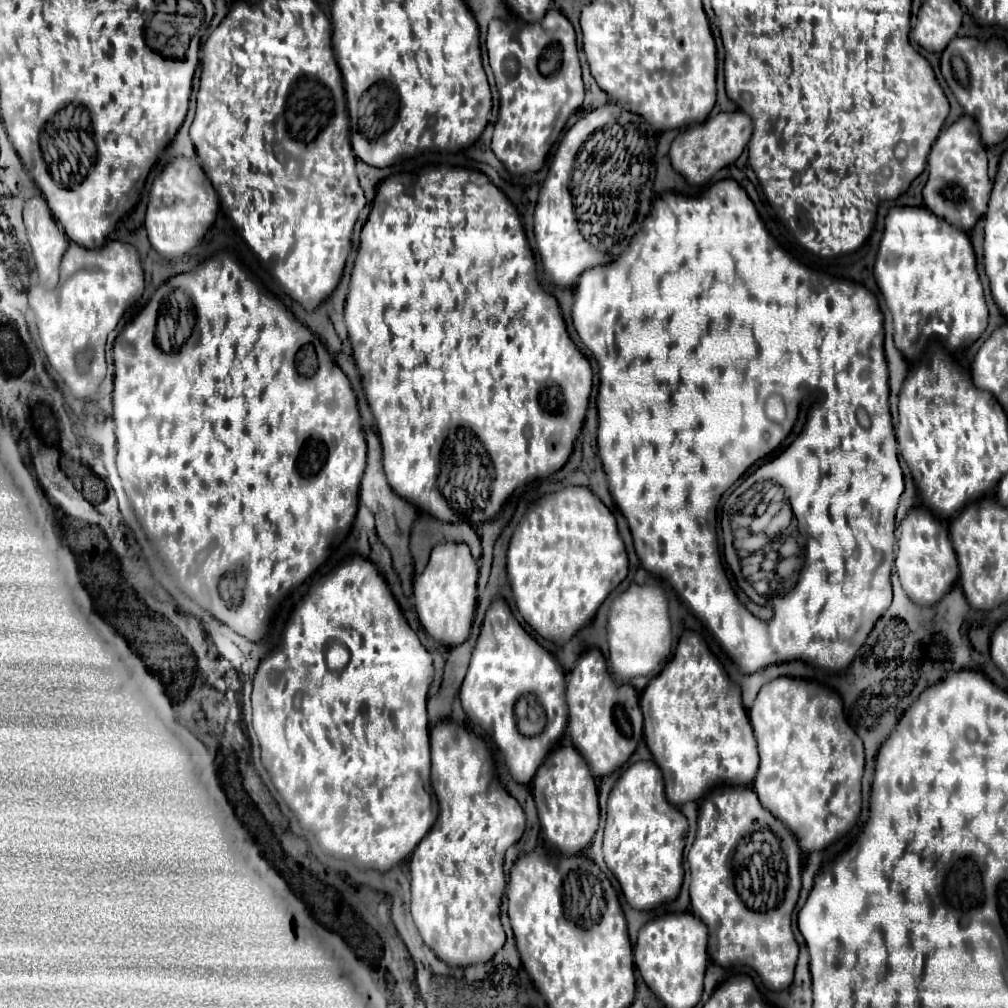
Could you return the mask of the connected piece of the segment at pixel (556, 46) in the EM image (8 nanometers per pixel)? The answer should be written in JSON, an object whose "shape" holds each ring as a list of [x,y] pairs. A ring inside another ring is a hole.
{"shape":[[[548,10],[542,22],[534,24],[532,36],[518,36],[518,26],[512,22],[492,20],[486,48],[500,92],[500,114],[494,126],[492,152],[510,174],[534,174],[544,166],[568,118],[584,102],[574,28],[558,10]]]}

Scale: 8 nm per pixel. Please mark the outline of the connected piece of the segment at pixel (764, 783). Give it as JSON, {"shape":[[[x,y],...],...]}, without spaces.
{"shape":[[[776,678],[762,686],[748,714],[760,752],[760,770],[752,784],[760,804],[796,836],[804,852],[824,850],[854,826],[854,816],[858,820],[862,810],[860,780],[864,774],[864,746],[860,736],[856,740],[856,732],[846,720],[840,696],[834,690],[826,692],[824,686],[814,682]]]}

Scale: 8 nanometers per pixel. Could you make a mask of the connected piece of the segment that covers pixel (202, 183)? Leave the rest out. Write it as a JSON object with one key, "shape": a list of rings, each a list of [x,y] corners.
{"shape":[[[190,158],[172,160],[154,180],[146,210],[146,232],[152,248],[166,260],[188,254],[200,244],[218,214],[216,190],[208,182],[200,164]]]}

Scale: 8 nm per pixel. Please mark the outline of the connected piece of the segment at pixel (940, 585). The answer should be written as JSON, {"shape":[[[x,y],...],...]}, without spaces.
{"shape":[[[912,508],[900,524],[896,574],[908,598],[918,606],[934,606],[936,602],[940,602],[940,598],[950,592],[958,578],[958,562],[952,542],[948,538],[948,528],[924,508]]]}

